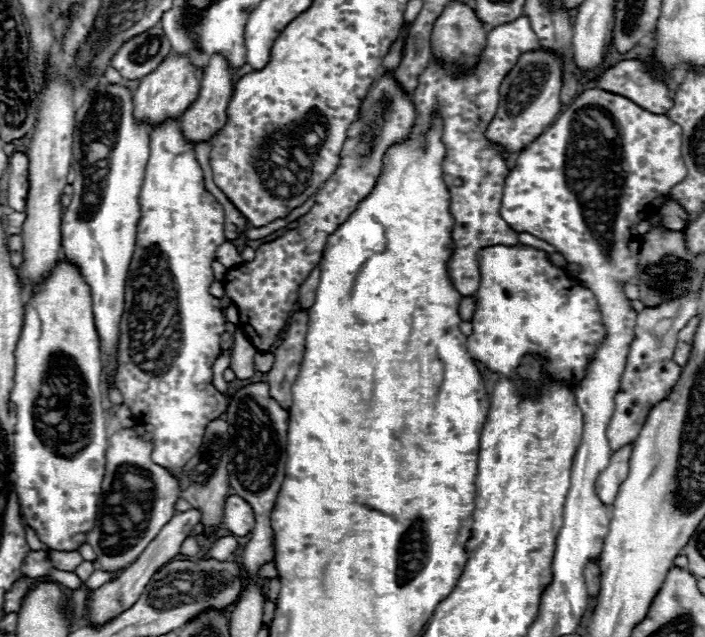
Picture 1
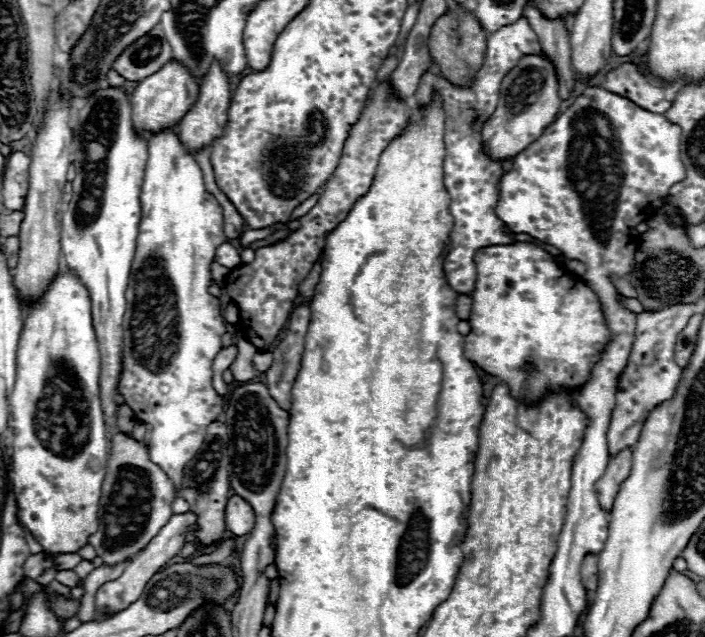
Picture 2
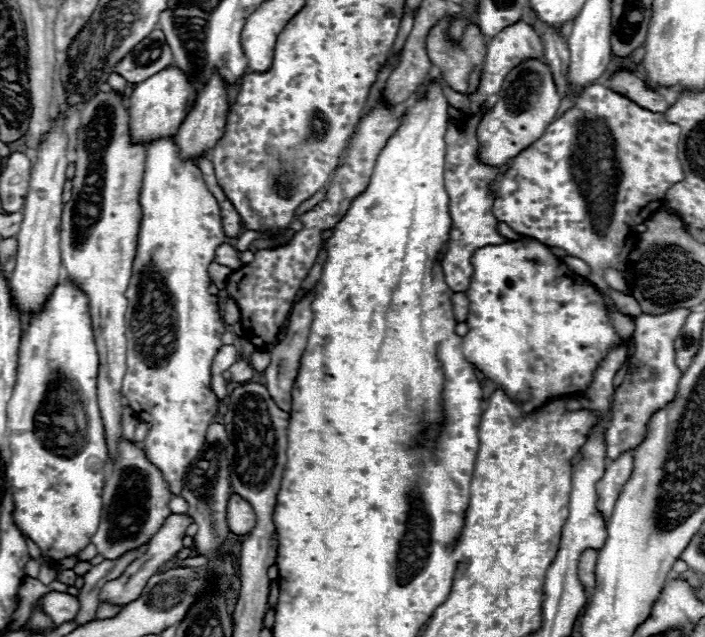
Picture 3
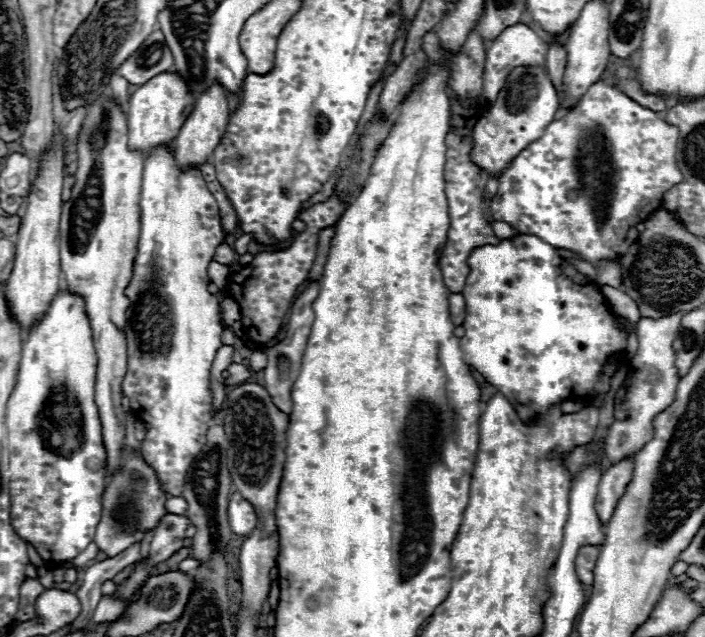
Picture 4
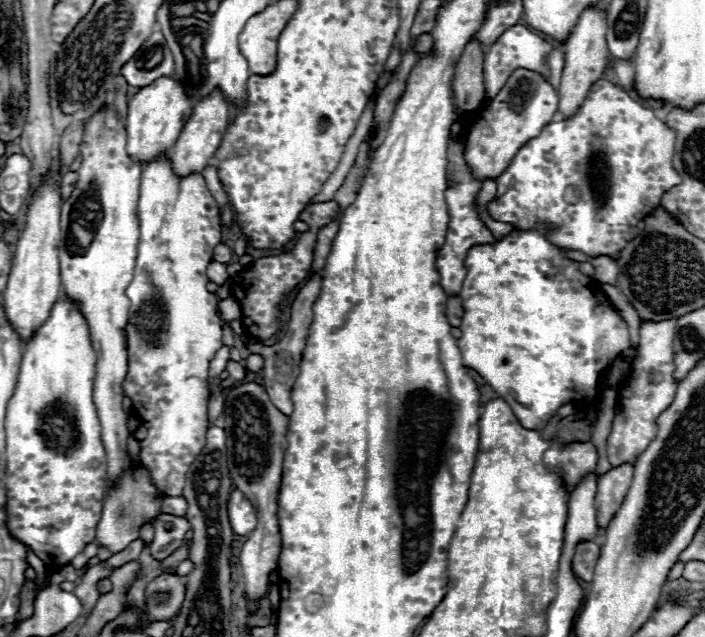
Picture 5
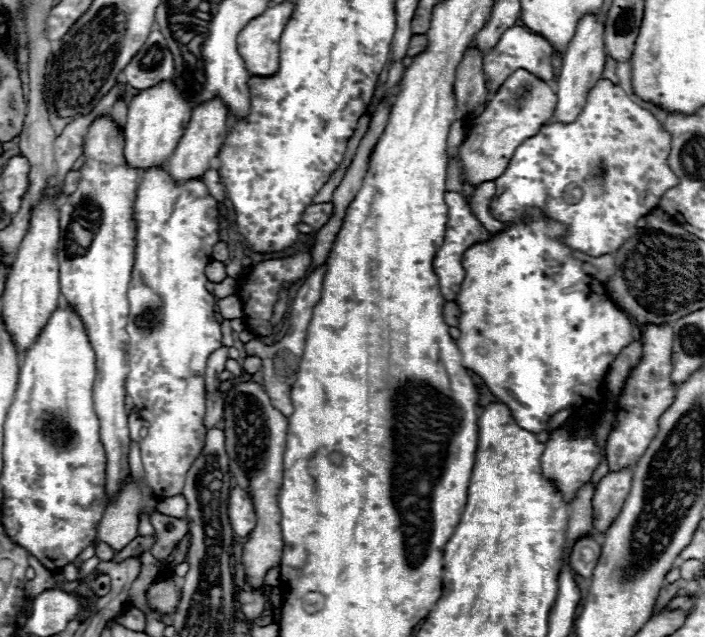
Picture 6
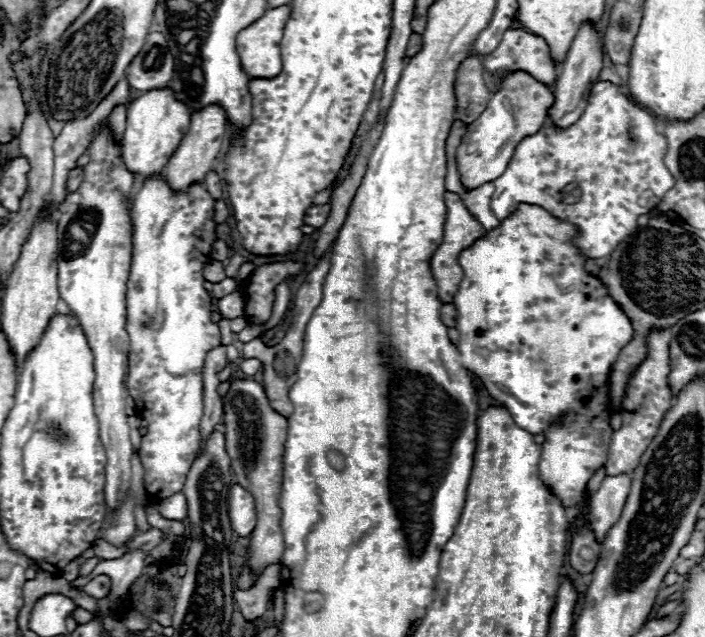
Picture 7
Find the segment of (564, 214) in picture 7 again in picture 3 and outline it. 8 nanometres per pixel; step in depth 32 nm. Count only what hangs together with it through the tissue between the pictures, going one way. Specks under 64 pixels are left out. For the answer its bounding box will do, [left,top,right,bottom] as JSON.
[494,84,684,416]

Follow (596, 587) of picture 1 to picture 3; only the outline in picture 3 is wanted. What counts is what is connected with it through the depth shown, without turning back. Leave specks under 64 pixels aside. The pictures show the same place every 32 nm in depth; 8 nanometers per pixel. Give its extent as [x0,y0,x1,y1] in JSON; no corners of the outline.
[578,550,598,588]

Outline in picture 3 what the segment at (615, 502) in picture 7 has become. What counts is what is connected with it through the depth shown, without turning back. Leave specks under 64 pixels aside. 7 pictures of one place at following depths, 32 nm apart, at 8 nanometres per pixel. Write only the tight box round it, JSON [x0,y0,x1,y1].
[596,452,632,518]

